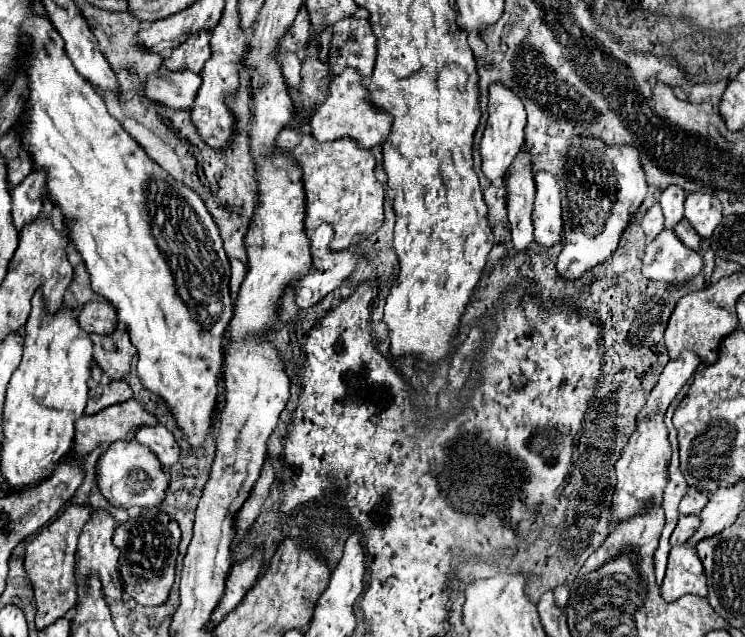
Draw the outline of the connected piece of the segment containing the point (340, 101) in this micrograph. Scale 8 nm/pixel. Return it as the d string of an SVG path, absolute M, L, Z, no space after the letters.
M344 69L344 73L334 75L330 79L330 89L326 93L326 99L314 111L310 127L312 127L312 135L320 143L350 137L356 139L360 147L372 149L376 145L382 145L382 141L388 137L392 129L392 115L384 113L384 109L380 109L378 105L372 105L372 101L368 99L368 89L364 85L364 77L360 77L356 69Z

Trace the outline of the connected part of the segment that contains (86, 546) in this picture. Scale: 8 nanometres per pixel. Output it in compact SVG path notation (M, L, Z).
M94 511L90 521L84 525L78 541L78 565L76 571L86 577L86 581L92 575L98 575L102 581L102 593L108 601L124 601L124 587L120 581L120 571L118 571L118 559L120 559L120 549L112 543L114 535L114 517L108 515L106 511Z

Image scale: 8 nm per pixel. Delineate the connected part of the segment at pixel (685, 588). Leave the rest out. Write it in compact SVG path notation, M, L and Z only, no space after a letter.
M686 543L682 547L672 547L660 591L666 601L676 601L684 593L706 597L706 577L700 557L696 557L696 545Z

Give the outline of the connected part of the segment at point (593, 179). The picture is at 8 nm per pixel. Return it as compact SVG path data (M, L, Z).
M574 137L560 185L564 247L558 255L556 269L562 279L574 281L612 257L624 229L634 221L634 213L638 213L646 197L648 185L634 147L606 147L598 139L584 137Z

